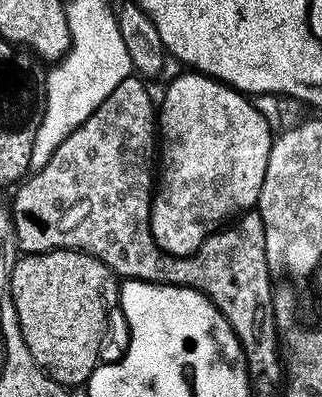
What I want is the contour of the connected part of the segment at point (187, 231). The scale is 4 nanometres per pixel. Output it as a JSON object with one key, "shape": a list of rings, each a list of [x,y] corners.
{"shape":[[[183,71],[187,73],[183,73],[180,77],[175,77],[172,79],[171,82],[167,85],[167,90],[163,93],[163,105],[161,101],[161,108],[158,110],[157,113],[157,133],[158,136],[161,138],[161,153],[163,149],[163,170],[158,170],[157,173],[157,188],[154,190],[152,199],[151,199],[151,237],[159,244],[160,249],[165,250],[167,253],[172,253],[174,257],[190,257],[196,253],[198,253],[199,248],[201,247],[201,243],[207,237],[211,236],[212,233],[216,232],[220,227],[226,226],[228,222],[232,219],[238,218],[240,215],[254,210],[259,203],[259,192],[261,191],[261,183],[263,182],[263,172],[265,171],[265,167],[269,163],[269,151],[271,150],[271,142],[273,140],[273,130],[271,129],[270,125],[266,122],[265,117],[261,115],[260,111],[257,111],[252,98],[250,96],[244,95],[239,92],[237,89],[232,89],[230,85],[224,85],[222,81],[213,78],[213,77],[206,77],[204,73],[198,71]]]}

